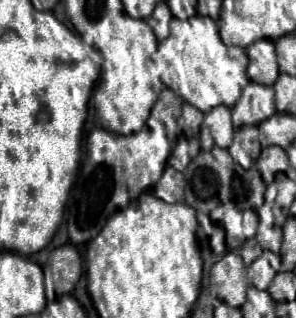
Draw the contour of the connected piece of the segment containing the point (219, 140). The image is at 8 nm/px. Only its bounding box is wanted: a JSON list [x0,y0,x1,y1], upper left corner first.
[201,106,233,150]

